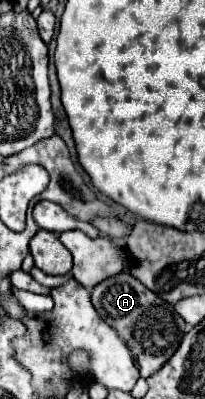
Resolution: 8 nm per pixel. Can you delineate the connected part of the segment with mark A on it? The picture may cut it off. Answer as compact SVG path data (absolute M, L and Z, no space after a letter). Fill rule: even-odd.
M122 271L114 277L108 277L106 281L100 281L92 289L92 305L98 311L98 315L116 329L120 339L128 345L132 351L134 363L140 369L140 377L148 379L154 375L166 359L170 359L184 333L186 333L186 323L184 319L174 311L174 307L162 299L158 299L156 293L152 293L148 287L144 287L134 275L128 271Z

